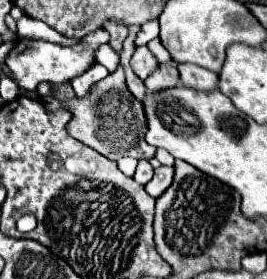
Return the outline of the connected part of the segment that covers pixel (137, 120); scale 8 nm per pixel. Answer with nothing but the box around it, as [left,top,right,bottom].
[40,65,156,161]

